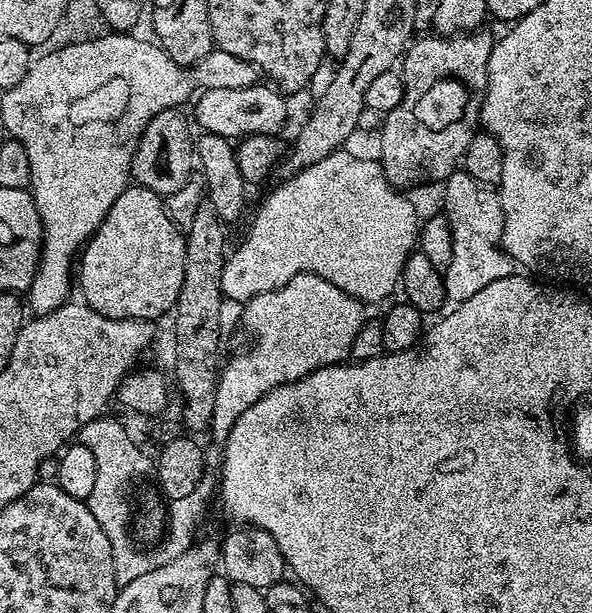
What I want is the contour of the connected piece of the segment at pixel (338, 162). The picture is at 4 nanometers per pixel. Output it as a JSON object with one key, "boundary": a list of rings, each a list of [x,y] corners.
{"boundary":[[[349,150],[333,151],[328,157],[324,157],[324,161],[316,161],[316,165],[312,165],[308,169],[298,172],[297,175],[289,176],[262,204],[258,207],[258,212],[254,215],[254,220],[250,223],[250,229],[246,233],[246,240],[239,245],[238,248],[231,250],[226,256],[226,264],[222,270],[222,294],[227,300],[239,299],[245,301],[256,297],[260,293],[268,293],[272,289],[280,289],[284,285],[288,285],[288,281],[292,281],[292,277],[296,277],[300,273],[312,273],[324,277],[324,281],[332,281],[332,285],[336,285],[336,289],[344,289],[344,293],[348,293],[357,299],[363,305],[369,303],[385,304],[393,291],[397,292],[400,287],[402,270],[406,264],[406,259],[415,250],[418,233],[420,230],[420,214],[414,208],[414,203],[410,199],[405,199],[403,192],[399,188],[394,187],[386,179],[386,174],[382,172],[381,162],[377,158],[361,159],[358,155],[349,155]]]}

